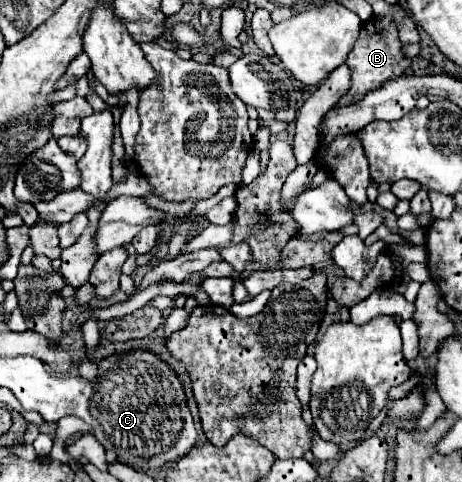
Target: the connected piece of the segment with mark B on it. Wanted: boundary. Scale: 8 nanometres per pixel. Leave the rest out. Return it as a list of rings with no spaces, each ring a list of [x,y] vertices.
[[[370,17],[364,25],[362,25],[362,31],[360,31],[360,37],[354,45],[354,49],[350,51],[346,63],[350,63],[350,71],[352,71],[352,87],[348,89],[348,93],[344,93],[340,97],[340,101],[336,103],[336,107],[346,107],[346,105],[354,105],[358,101],[364,99],[364,95],[398,77],[398,75],[404,75],[406,69],[410,69],[410,59],[406,59],[402,53],[400,53],[400,39],[396,35],[396,29],[394,29],[394,23],[390,19],[378,19],[378,17]]]

